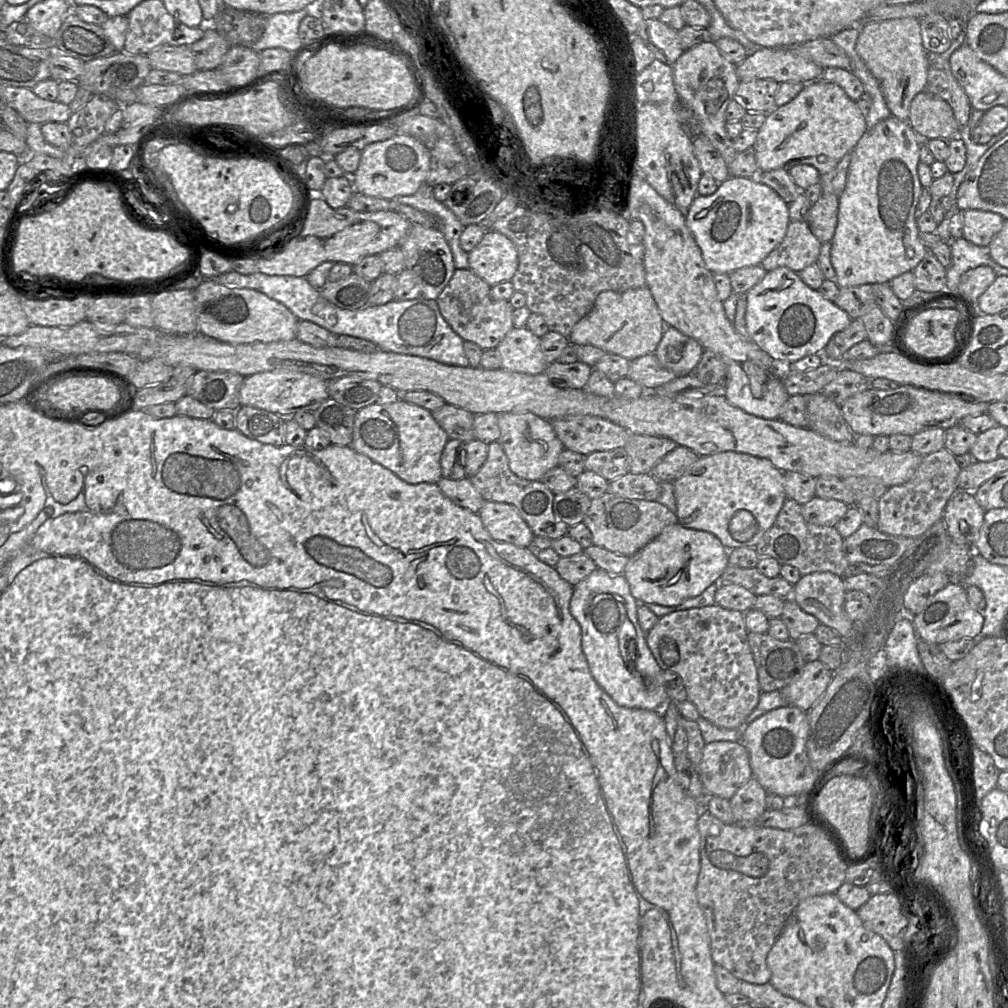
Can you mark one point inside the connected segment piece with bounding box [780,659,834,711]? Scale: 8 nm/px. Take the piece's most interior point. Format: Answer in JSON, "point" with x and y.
{"point":[804,692]}

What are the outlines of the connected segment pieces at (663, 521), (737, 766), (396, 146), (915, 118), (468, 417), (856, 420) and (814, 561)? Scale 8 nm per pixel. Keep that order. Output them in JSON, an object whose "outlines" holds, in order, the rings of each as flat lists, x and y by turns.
{"outlines":[[[605,493,591,500,582,523,591,533,592,545,631,557,656,538,665,527,678,523,678,519,675,513,657,501,629,499]],[[742,742,705,744,698,773,708,796,729,800,753,777,749,752]],[[395,135,364,147,352,183,355,191,377,198,390,200,396,196,413,195,425,182,429,166,430,153,420,141,408,135]],[[928,91,918,93,910,106,908,122,923,140,951,140,961,130,948,102]],[[445,403,431,413,449,439,457,439,464,443,475,439,473,432,474,415,469,411]],[[899,385,895,389,879,390,869,388,859,392,841,405,841,413,850,430,856,435,891,436,903,434,913,436,931,428,949,429,968,415,978,416,987,413,989,403,976,402,960,395]],[[787,498,774,524,764,533,755,549,759,557,771,557,777,560,780,565,791,565,797,568,802,576,814,572,831,572,843,577,846,568,850,565,843,552,843,541,844,538,836,527,815,525,805,521,802,515,802,505]]]}

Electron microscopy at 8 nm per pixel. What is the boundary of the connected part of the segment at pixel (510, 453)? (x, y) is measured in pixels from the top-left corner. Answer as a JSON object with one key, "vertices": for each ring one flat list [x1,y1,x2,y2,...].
{"vertices":[[530,412,501,413,498,414,498,425,498,441,507,456,509,468,515,475,526,480,540,480,548,470,558,466,559,455,565,448,557,437,551,421]]}

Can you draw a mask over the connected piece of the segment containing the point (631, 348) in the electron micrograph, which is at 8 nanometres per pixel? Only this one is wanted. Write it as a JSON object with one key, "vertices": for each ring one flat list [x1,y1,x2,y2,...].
{"vertices":[[647,286,625,291,602,291,593,308,573,327,568,339,573,345,593,345,629,361,654,353,661,340,665,323]]}

